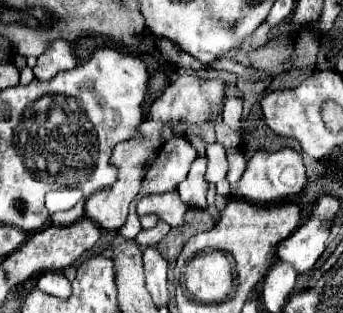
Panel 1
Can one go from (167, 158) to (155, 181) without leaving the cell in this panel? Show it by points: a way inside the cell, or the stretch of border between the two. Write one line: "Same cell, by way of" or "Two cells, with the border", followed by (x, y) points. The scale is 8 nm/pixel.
Same cell, by way of (160, 168)

